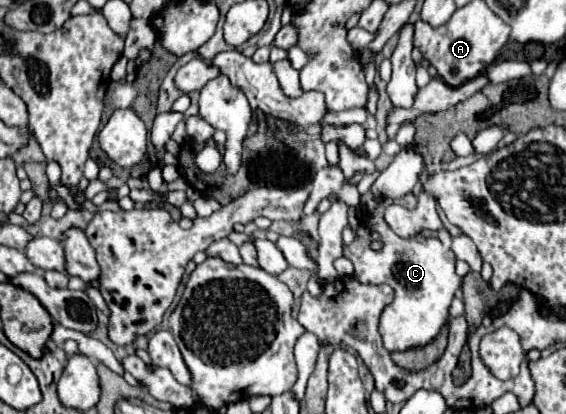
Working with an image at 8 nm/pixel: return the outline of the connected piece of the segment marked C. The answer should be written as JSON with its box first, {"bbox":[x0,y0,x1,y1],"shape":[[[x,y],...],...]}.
{"bbox":[344,193,462,353],"shape":[[[408,193],[400,201],[384,199],[382,205],[376,209],[374,225],[386,241],[386,245],[380,253],[370,249],[370,243],[368,243],[370,223],[364,221],[358,231],[360,237],[350,247],[344,247],[344,255],[354,265],[354,279],[362,281],[364,285],[368,281],[382,281],[394,289],[396,297],[394,297],[392,305],[388,305],[380,317],[380,335],[382,335],[384,347],[390,353],[394,353],[394,351],[422,349],[438,337],[442,327],[448,323],[448,317],[450,317],[448,309],[454,299],[454,291],[460,287],[462,279],[454,271],[456,255],[452,255],[452,249],[450,249],[452,237],[448,235],[448,231],[438,231],[438,233],[428,231],[424,235],[418,235],[412,241],[400,239],[384,221],[384,209],[390,203],[400,203],[406,209],[414,209],[416,197],[412,193]]]}

